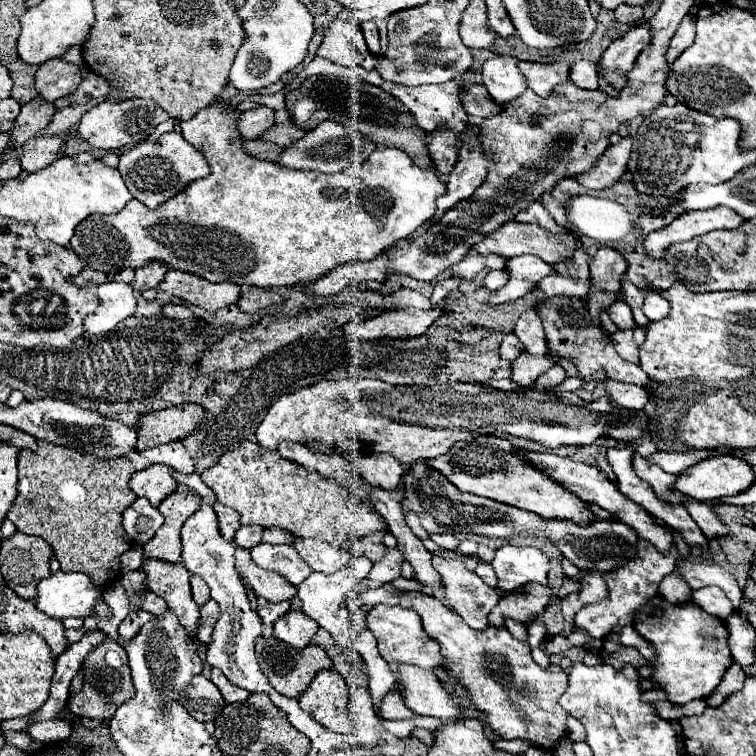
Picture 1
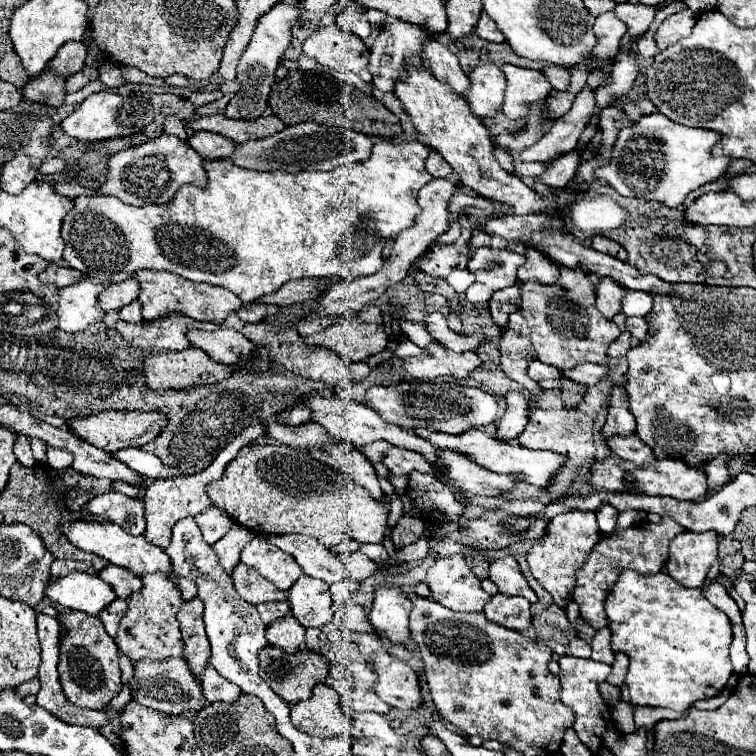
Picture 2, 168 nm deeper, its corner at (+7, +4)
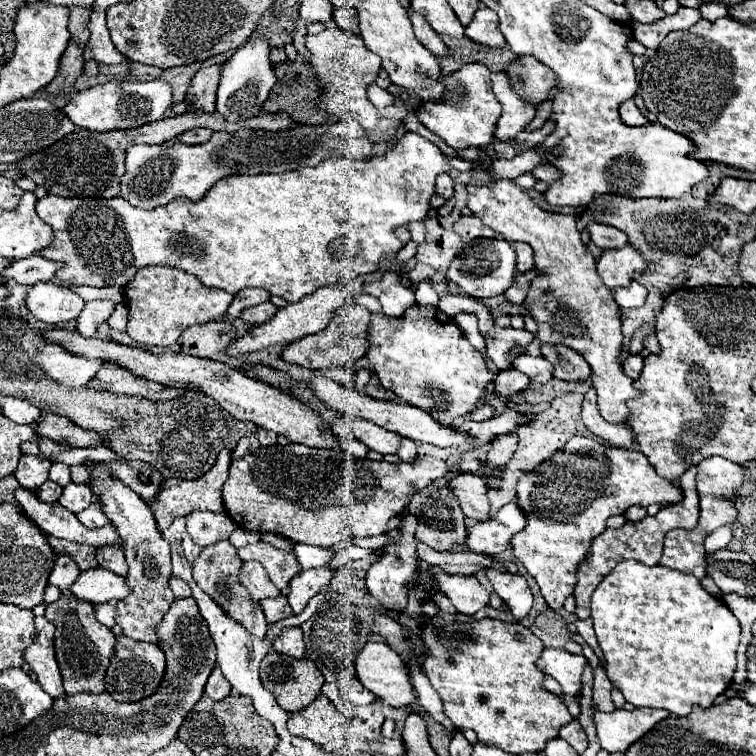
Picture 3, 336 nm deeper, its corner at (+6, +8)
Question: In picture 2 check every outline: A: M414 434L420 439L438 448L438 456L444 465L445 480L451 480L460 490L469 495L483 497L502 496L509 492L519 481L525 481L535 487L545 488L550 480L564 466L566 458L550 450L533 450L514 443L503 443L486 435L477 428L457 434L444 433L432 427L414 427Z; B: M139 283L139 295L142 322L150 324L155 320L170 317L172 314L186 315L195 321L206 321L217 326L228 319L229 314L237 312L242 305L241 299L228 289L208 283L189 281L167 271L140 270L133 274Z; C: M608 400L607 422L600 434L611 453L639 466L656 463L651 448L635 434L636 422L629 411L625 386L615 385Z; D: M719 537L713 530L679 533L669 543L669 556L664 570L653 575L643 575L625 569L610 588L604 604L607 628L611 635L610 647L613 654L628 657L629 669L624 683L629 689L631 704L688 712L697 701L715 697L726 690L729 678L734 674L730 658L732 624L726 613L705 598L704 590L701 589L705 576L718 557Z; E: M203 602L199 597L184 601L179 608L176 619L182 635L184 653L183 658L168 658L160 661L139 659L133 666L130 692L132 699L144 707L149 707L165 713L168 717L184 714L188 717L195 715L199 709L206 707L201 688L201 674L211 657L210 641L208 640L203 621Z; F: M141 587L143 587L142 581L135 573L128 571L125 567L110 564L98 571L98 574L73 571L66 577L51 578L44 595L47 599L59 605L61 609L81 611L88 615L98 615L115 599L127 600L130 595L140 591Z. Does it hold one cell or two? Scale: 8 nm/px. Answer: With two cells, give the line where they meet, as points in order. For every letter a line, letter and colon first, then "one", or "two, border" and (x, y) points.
A: two, border (438, 449), (445, 448), (464, 454), (488, 470), (500, 474), (514, 475), (519, 480)
B: one
C: two, border (634, 434), (610, 434), (604, 440)
D: two, border (663, 570), (685, 586), (700, 588)
E: two, border (181, 658), (186, 662), (192, 675), (199, 682)
F: two, border (98, 574), (112, 588), (117, 597)

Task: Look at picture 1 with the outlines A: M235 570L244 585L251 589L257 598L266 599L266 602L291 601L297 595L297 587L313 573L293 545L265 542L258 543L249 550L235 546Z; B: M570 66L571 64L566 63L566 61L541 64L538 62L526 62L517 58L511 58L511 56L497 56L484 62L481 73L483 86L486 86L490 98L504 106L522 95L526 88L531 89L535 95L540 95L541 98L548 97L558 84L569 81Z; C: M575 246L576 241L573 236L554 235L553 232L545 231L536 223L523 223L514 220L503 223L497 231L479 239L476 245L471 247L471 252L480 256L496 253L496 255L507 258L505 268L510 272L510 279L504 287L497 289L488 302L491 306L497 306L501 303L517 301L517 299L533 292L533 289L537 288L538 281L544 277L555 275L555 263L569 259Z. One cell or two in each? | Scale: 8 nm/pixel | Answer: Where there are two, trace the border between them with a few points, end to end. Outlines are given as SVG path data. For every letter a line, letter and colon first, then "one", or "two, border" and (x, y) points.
A: two, border (249, 550), (250, 557), (259, 566), (273, 572), (278, 572), (296, 588)
B: two, border (519, 60), (517, 67), (526, 79), (527, 87)
C: two, border (507, 258), (520, 254), (533, 254), (553, 265)

